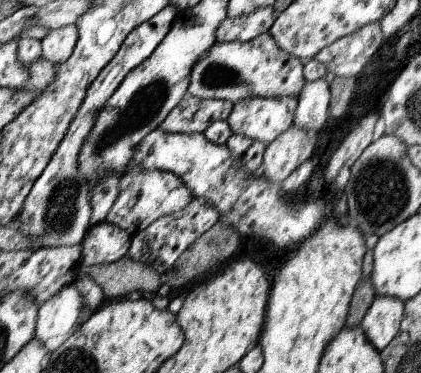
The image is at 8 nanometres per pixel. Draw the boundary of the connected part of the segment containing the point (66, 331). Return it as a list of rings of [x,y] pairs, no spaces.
[[[77,284],[65,285],[38,310],[35,337],[49,348],[62,345],[73,333],[84,300]]]

